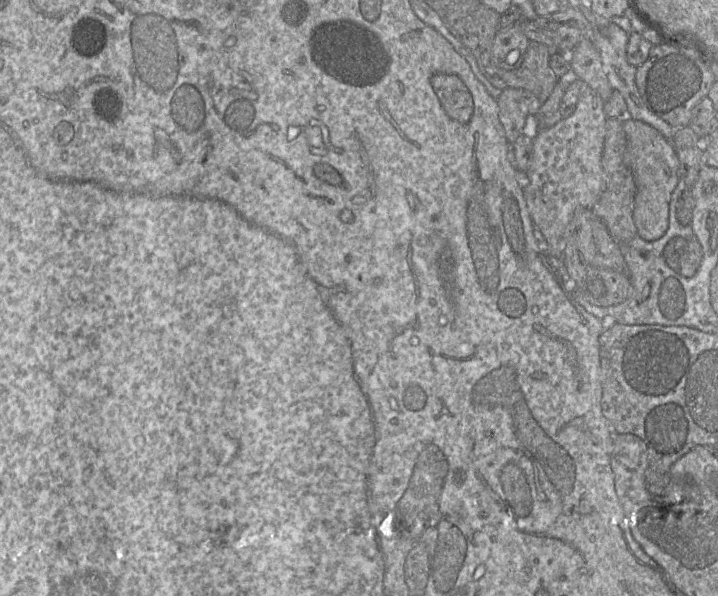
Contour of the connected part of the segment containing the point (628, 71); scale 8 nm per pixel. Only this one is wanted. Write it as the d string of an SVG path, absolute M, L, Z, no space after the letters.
M579 7L584 13L588 21L590 22L590 31L586 33L587 36L592 40L593 44L600 53L602 60L602 68L607 75L610 86L613 90L618 90L626 101L628 110L632 116L632 119L643 121L650 126L658 130L668 142L674 146L674 132L676 128L673 128L669 123L664 121L653 111L651 111L645 102L643 101L638 87L636 85L636 71L637 67L629 64L627 60L627 45L629 42L629 35L618 25L611 22L607 27L601 28L601 30L596 26L596 18L591 9L584 7Z

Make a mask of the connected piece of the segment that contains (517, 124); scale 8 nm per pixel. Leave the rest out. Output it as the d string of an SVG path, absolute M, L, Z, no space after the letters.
M507 88L498 98L499 119L503 125L509 143L523 134L527 112L521 109L521 97L524 89Z

